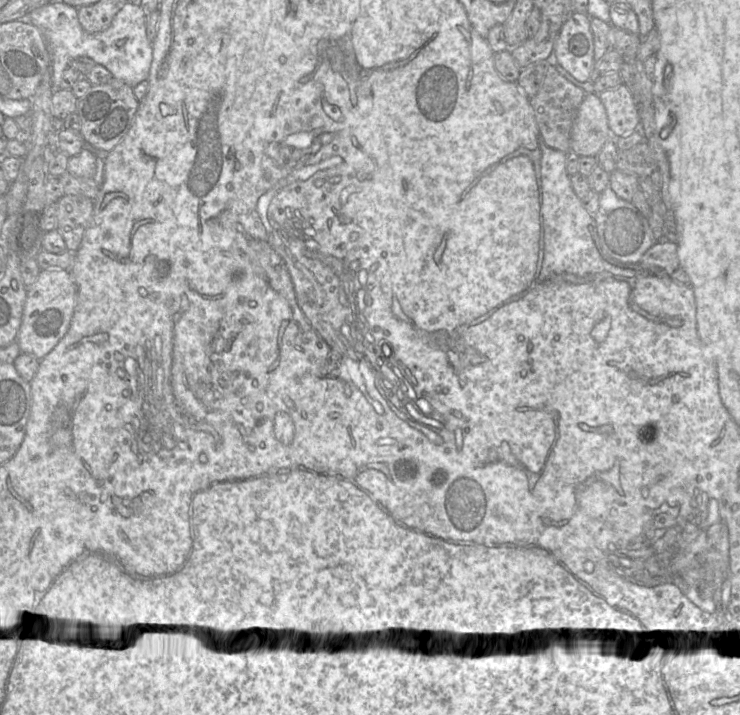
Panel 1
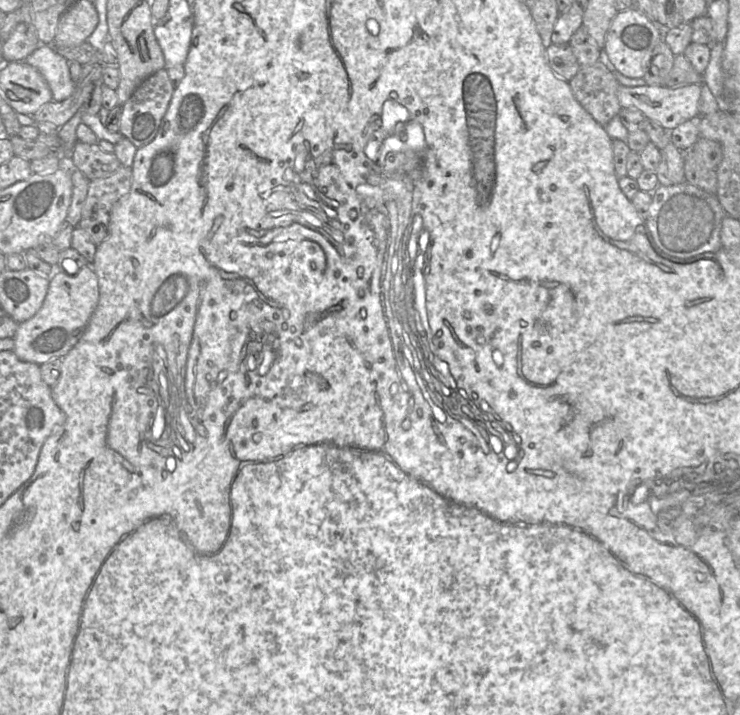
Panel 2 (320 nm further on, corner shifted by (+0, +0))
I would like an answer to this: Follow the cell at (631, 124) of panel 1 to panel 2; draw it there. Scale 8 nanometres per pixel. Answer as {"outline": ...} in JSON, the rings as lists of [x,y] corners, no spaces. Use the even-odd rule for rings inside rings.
{"outline":[[[688,84],[674,87],[663,86],[618,86],[617,96],[622,108],[636,108],[640,110],[646,119],[660,124],[667,130],[672,130],[685,121],[699,116],[699,104],[701,97],[700,84]]]}

